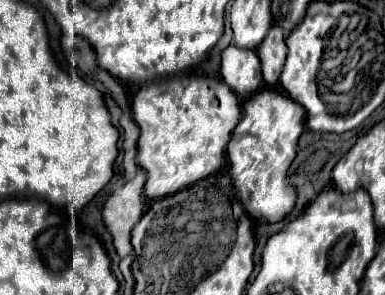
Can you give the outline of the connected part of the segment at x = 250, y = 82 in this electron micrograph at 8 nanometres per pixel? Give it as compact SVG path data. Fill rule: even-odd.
M229 45L221 53L221 77L239 97L257 93L263 85L259 57L251 49L237 49L235 45Z

